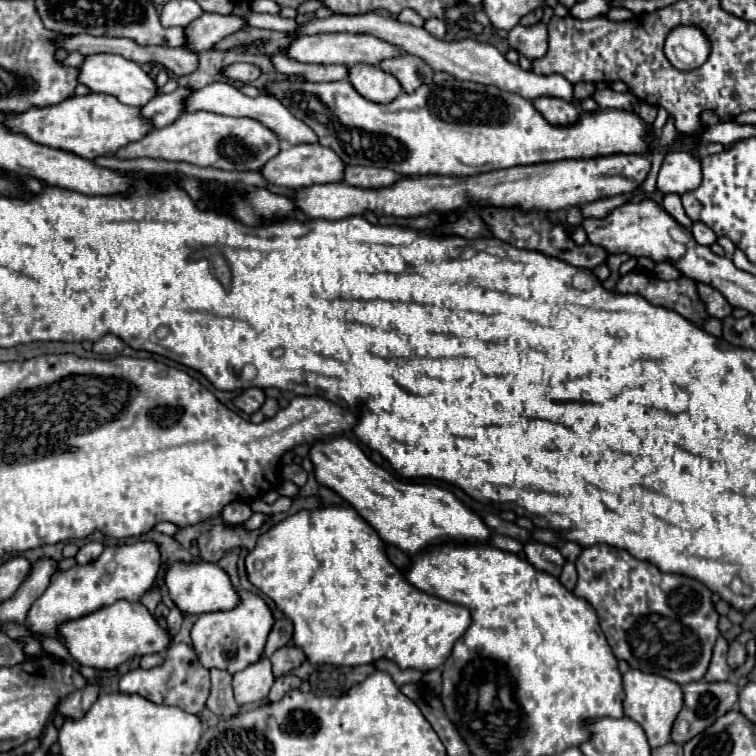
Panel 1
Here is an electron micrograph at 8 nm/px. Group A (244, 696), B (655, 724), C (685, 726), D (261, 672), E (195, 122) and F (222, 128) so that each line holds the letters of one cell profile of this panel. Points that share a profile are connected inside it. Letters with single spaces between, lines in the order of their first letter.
A D
B
C
E F

